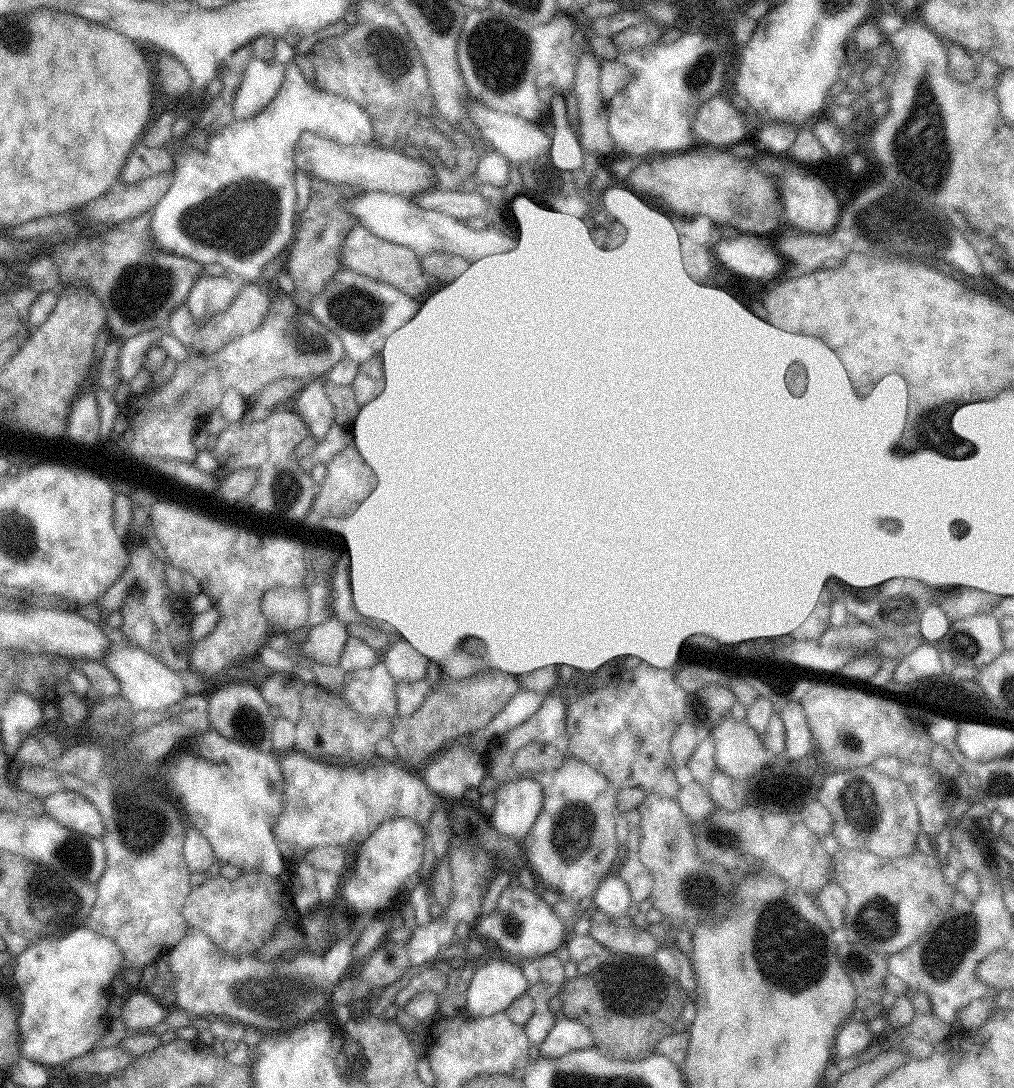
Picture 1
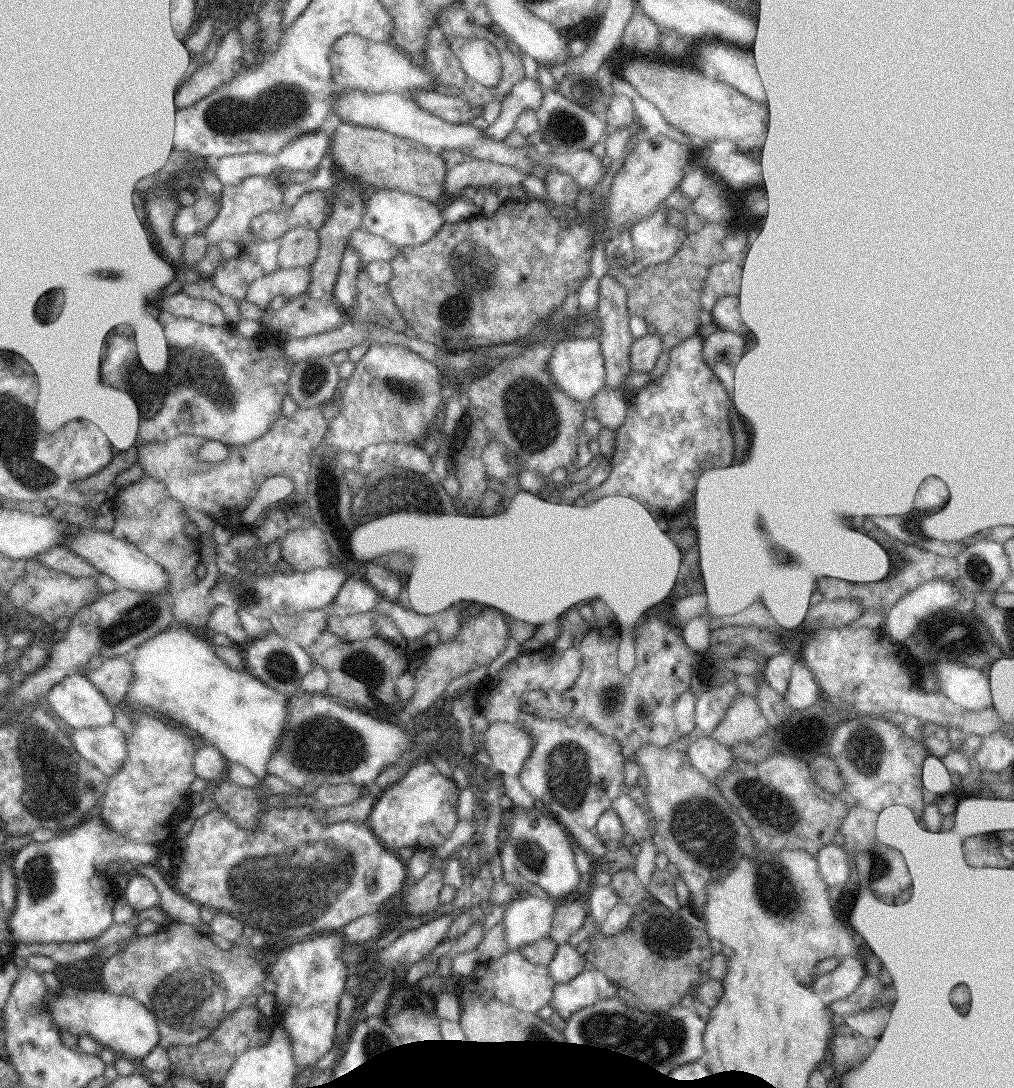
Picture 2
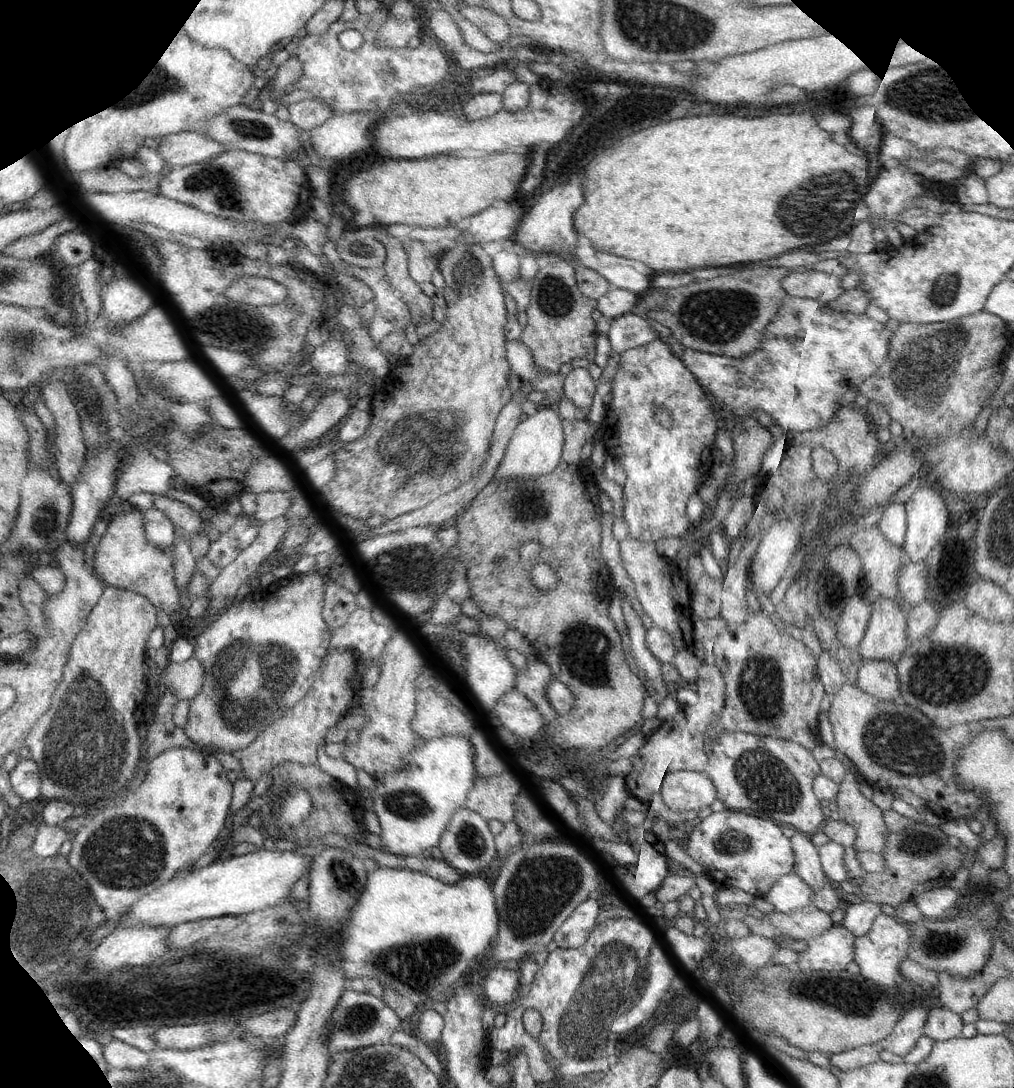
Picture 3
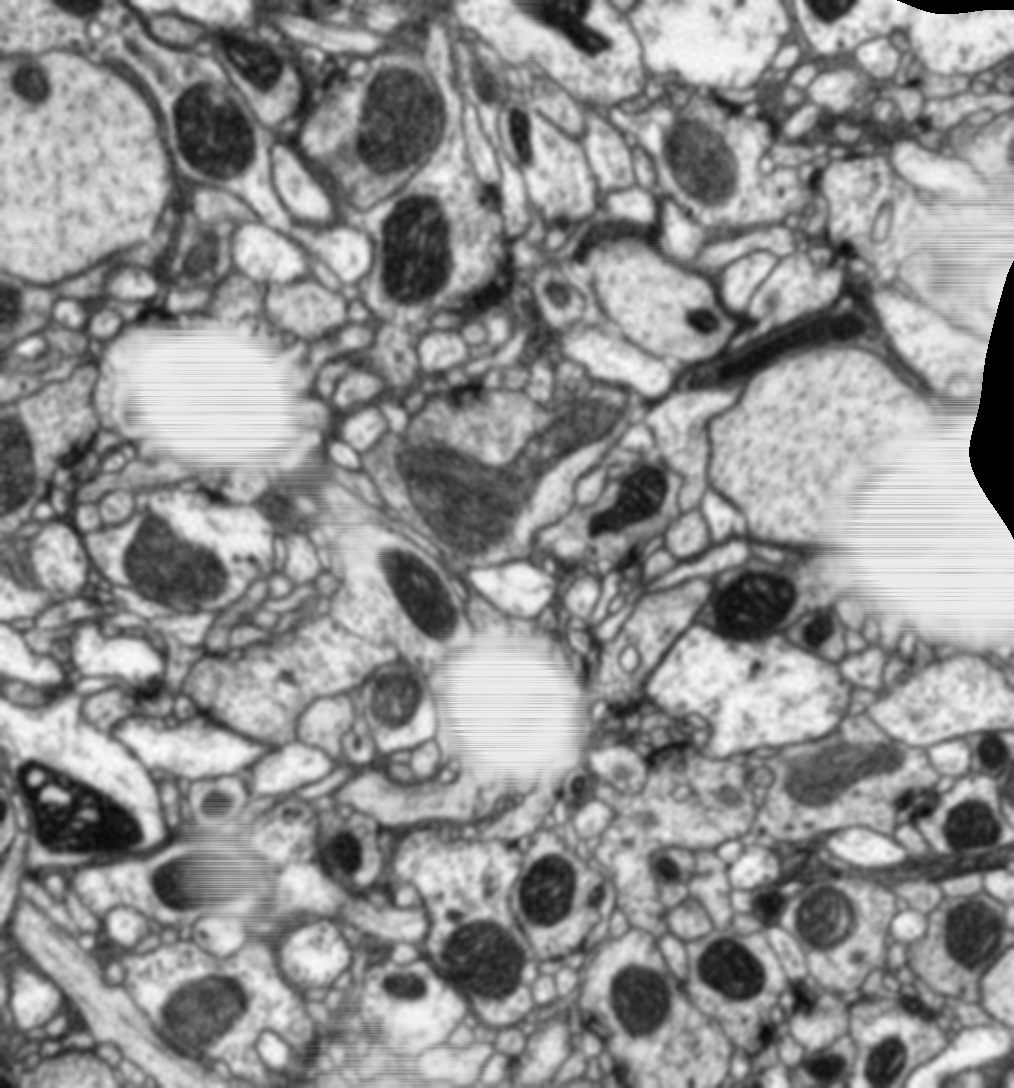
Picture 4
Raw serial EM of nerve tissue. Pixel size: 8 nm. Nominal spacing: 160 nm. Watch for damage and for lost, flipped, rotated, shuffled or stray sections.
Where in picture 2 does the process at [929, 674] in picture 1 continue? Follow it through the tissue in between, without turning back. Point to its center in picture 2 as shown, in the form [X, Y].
[904, 619]

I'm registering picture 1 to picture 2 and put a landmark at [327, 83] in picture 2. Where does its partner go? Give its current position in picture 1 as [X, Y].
[293, 185]

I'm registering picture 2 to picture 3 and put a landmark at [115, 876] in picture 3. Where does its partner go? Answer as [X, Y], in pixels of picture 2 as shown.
[13, 464]

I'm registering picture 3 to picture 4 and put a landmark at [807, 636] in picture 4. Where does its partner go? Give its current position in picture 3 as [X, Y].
[797, 316]

